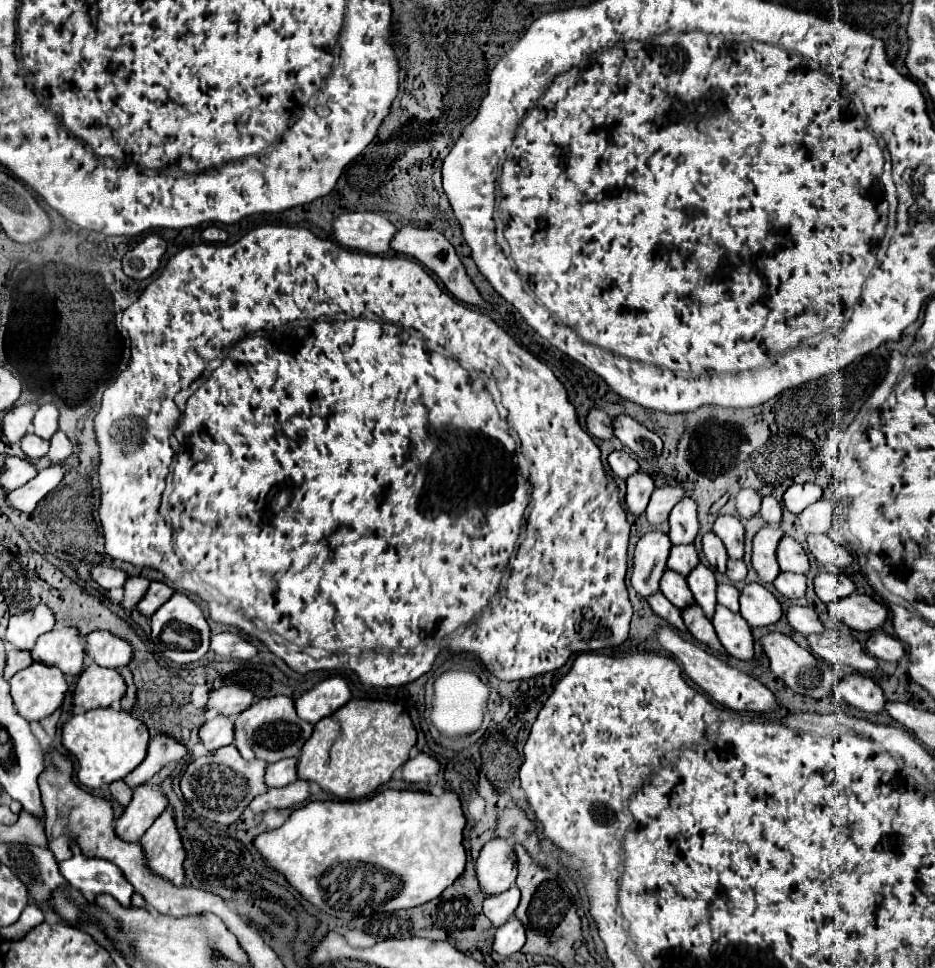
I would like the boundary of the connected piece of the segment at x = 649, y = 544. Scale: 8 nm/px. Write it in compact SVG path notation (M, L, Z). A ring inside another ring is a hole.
M663 531L645 533L637 545L633 555L633 571L631 571L631 585L643 597L649 597L659 591L659 579L667 569L671 541L669 535Z

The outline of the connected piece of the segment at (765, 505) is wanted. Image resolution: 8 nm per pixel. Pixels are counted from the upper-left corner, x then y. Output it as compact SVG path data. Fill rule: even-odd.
M771 495L763 497L763 501L761 501L761 509L759 509L759 515L761 515L767 523L777 525L777 523L781 521L781 503L779 503L775 497L771 497Z

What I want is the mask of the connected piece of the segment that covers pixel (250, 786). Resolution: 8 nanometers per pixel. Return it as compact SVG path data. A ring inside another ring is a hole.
M227 745L227 747L221 747L219 751L211 751L203 757L193 759L185 769L185 773L181 775L179 787L185 801L193 807L197 817L203 817L221 825L231 825L241 817L245 807L251 803L251 799L267 791L267 785L263 781L265 769L267 769L265 761L259 761L259 759L245 761L241 759L235 745Z

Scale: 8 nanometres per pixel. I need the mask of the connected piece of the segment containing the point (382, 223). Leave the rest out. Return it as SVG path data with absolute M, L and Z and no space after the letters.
M343 213L333 221L333 235L341 247L365 253L387 253L395 227L377 213Z

